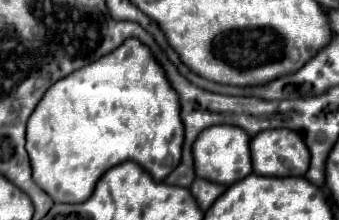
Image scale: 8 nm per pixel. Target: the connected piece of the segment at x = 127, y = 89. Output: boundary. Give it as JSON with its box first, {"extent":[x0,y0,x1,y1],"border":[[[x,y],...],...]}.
{"extent":[26,37,184,203],"border":[[[136,37],[126,39],[116,51],[112,51],[112,53],[100,57],[96,63],[90,63],[88,67],[82,67],[80,71],[74,71],[72,75],[66,75],[64,79],[56,81],[56,83],[44,93],[44,97],[40,99],[40,103],[36,105],[36,111],[34,111],[34,113],[30,115],[30,119],[28,119],[28,131],[26,131],[26,151],[28,151],[30,161],[32,161],[34,181],[36,181],[38,187],[42,187],[56,203],[84,203],[84,201],[92,195],[92,191],[94,191],[98,179],[100,179],[108,169],[112,169],[112,167],[116,167],[116,165],[120,165],[120,163],[124,163],[124,161],[134,161],[134,163],[142,165],[154,179],[162,181],[162,179],[166,179],[166,177],[176,169],[176,165],[180,165],[180,159],[182,159],[182,143],[184,143],[184,123],[182,123],[182,119],[180,119],[180,97],[176,95],[172,83],[168,83],[168,77],[164,75],[162,65],[154,59],[150,47],[144,45],[144,43],[140,43],[140,39],[136,39]]]}

